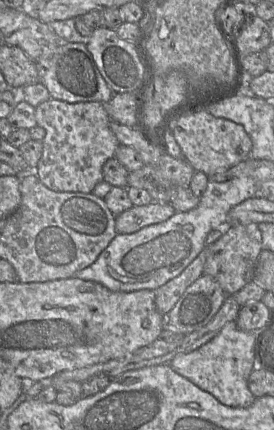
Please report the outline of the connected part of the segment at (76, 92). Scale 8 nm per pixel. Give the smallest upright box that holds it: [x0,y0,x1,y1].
[35,42,114,104]

